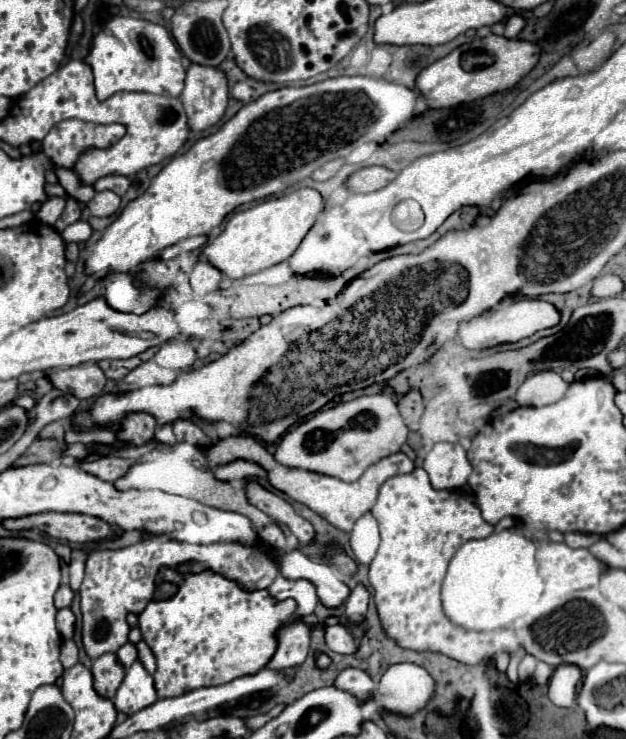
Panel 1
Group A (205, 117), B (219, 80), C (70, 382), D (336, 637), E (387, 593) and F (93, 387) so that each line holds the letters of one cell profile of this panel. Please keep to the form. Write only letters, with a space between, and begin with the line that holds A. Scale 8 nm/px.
A B
C F
D
E

